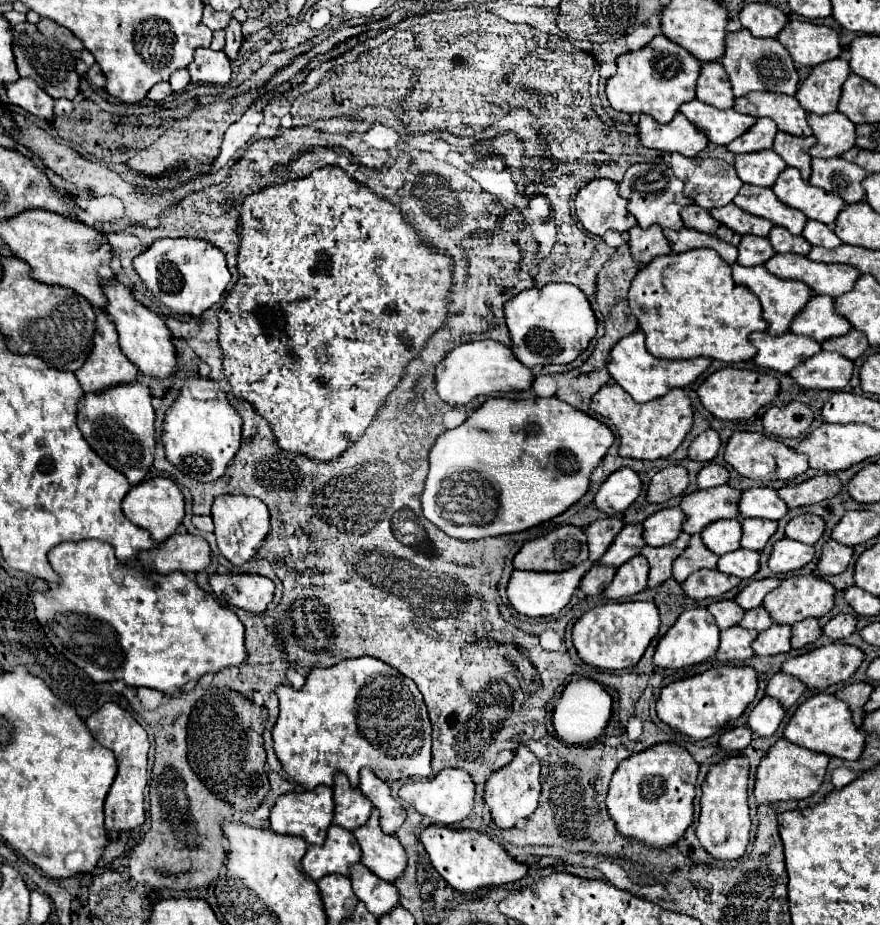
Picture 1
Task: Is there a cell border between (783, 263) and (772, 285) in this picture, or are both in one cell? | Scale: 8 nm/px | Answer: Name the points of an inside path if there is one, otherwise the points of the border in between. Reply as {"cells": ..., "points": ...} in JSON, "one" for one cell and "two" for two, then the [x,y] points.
{"cells":"two","points":[[764,265],[778,278],[798,279],[805,282],[810,286],[814,294]]}

